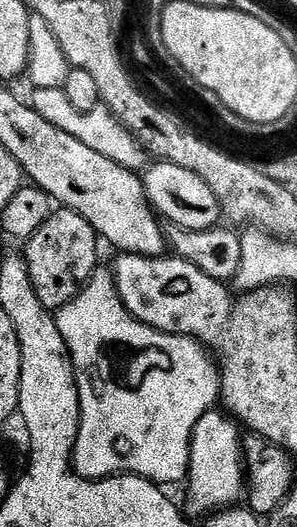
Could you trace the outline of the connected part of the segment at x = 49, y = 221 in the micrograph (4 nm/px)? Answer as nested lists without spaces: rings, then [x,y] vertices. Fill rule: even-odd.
[[[62,208],[52,212],[31,238],[26,240],[21,257],[27,266],[33,292],[37,292],[37,300],[41,300],[47,310],[58,312],[83,291],[100,265],[99,246],[100,239],[89,220],[77,212]]]

